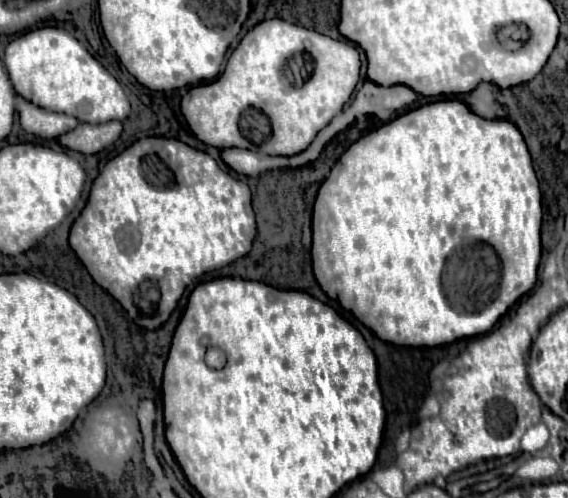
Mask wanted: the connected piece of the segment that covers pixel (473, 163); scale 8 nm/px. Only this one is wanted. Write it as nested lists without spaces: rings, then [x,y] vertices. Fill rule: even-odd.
[[[441,100],[409,110],[393,122],[359,138],[337,160],[329,176],[319,188],[312,214],[311,258],[313,274],[321,290],[337,300],[345,310],[353,312],[359,322],[373,330],[383,342],[397,346],[443,346],[461,338],[489,332],[499,318],[537,282],[537,268],[541,260],[541,190],[531,164],[529,150],[521,132],[507,120],[485,120],[473,114],[459,100]]]

